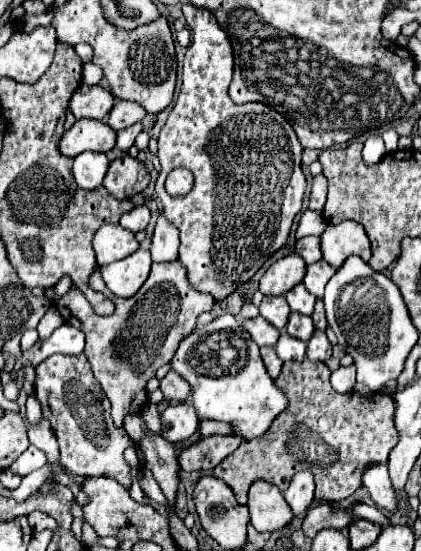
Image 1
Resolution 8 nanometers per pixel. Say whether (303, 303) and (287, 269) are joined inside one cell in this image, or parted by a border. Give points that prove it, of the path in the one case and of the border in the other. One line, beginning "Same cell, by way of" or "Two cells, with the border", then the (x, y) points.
Two cells, with the border (284, 296), (293, 287), (295, 287), (295, 285), (298, 285), (299, 283), (303, 282)

